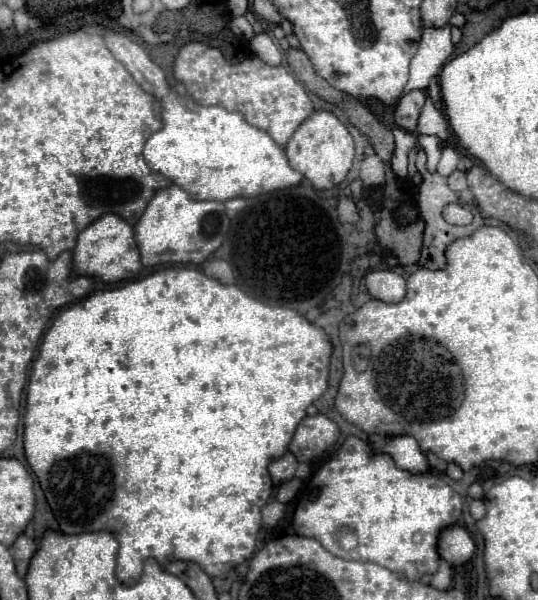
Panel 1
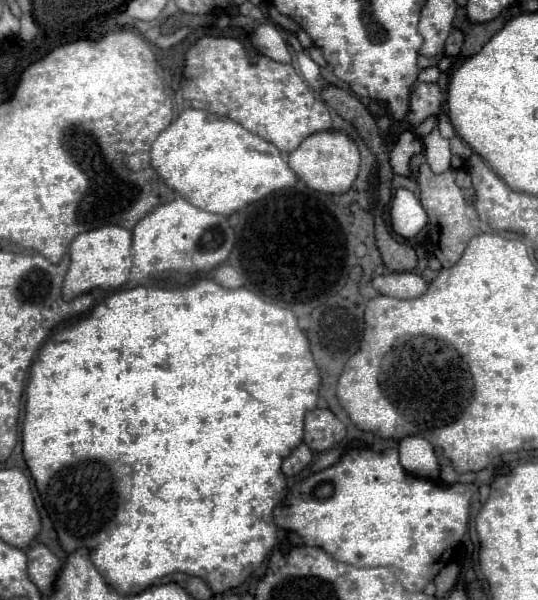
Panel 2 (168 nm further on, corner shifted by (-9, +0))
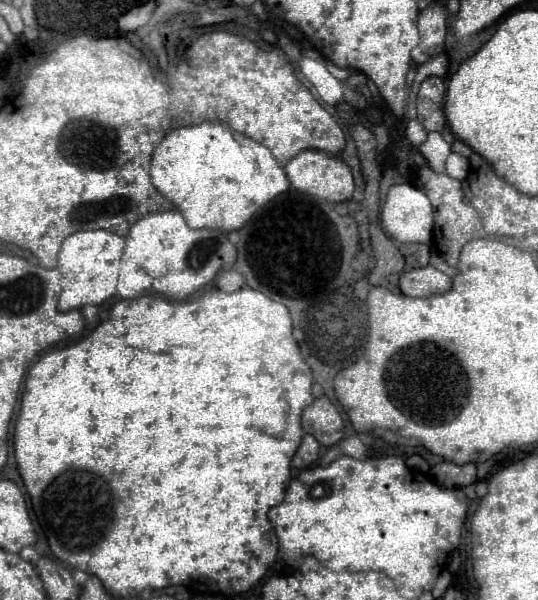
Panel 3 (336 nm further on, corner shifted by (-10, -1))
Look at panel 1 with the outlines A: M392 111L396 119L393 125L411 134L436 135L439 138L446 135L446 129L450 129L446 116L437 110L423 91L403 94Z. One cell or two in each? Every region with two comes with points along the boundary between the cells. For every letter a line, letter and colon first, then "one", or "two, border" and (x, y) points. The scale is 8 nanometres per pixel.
A: two, border (427, 99), (419, 113), (416, 132)

